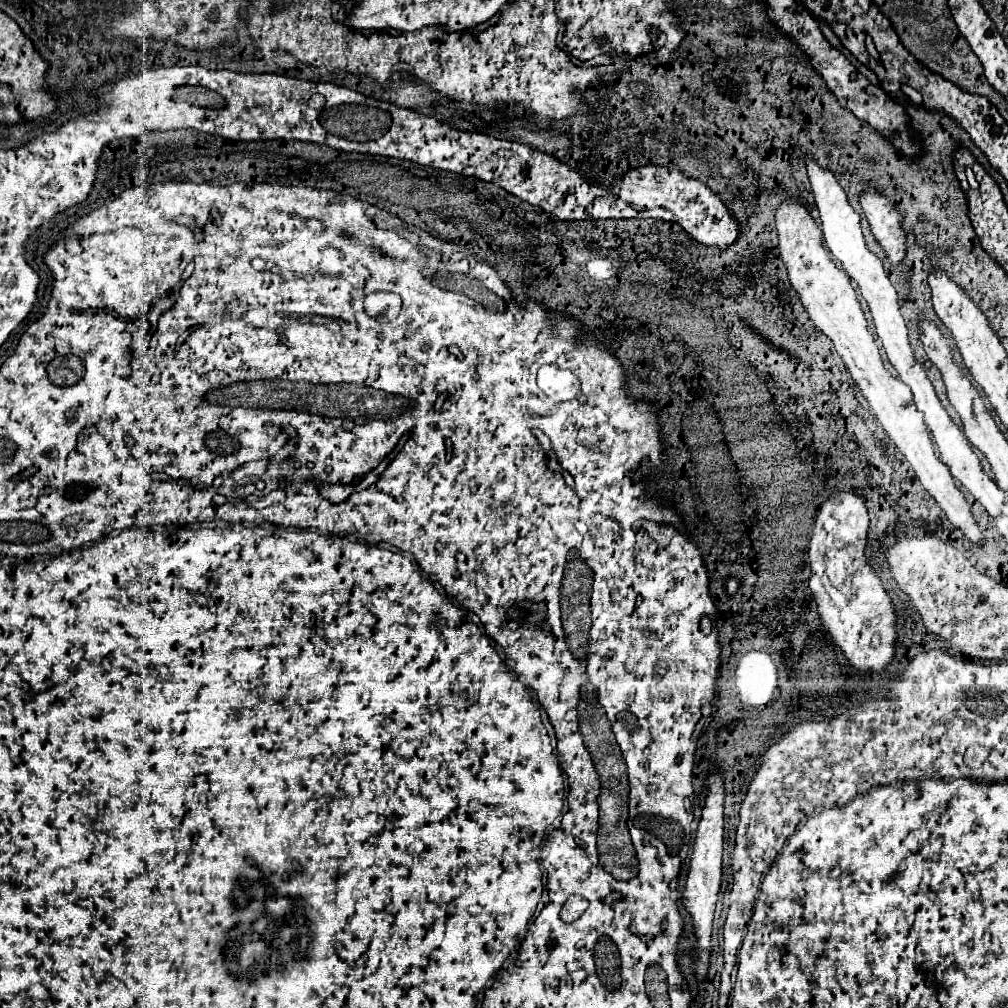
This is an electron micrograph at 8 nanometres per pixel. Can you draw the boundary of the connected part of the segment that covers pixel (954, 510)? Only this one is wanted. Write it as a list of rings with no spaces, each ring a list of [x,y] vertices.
[[[797,200],[783,202],[775,212],[777,222],[777,234],[779,234],[779,254],[781,260],[787,266],[791,286],[801,296],[801,302],[805,310],[809,312],[815,326],[833,340],[837,354],[843,358],[855,386],[861,390],[861,394],[867,398],[869,406],[873,408],[875,416],[879,418],[881,426],[885,428],[887,436],[895,442],[895,446],[903,452],[903,456],[909,460],[911,468],[915,470],[919,482],[923,488],[939,502],[943,512],[947,514],[949,522],[965,532],[965,536],[971,542],[983,540],[983,534],[979,532],[975,518],[971,514],[971,506],[963,498],[961,490],[955,486],[955,480],[949,472],[949,468],[939,460],[935,454],[929,430],[923,422],[921,412],[917,410],[911,390],[895,376],[891,376],[879,356],[879,346],[873,338],[873,334],[867,328],[863,310],[857,302],[855,288],[849,280],[849,276],[837,268],[837,264],[831,260],[827,248],[823,246],[823,234],[817,222],[809,216],[803,204]]]

